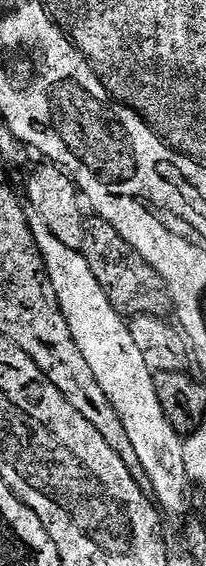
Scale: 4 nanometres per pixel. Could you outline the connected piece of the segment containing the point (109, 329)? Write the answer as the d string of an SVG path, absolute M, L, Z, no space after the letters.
M32 216L31 230L41 251L41 259L45 259L49 283L53 283L53 291L57 291L57 303L61 303L65 323L69 323L73 343L77 343L81 355L85 355L93 376L97 383L101 383L101 391L109 395L109 403L113 403L117 415L121 415L121 423L125 423L125 431L133 442L133 451L137 451L137 459L141 459L145 475L149 475L150 492L158 508L166 516L168 513L171 517L182 518L188 512L189 488L184 438L172 427L169 419L165 419L165 411L161 411L155 374L145 363L137 343L133 343L130 324L115 310L113 303L109 303L109 295L101 291L101 283L97 283L97 275L93 275L93 267L89 267L83 252L65 247L65 243L49 231L45 219Z

